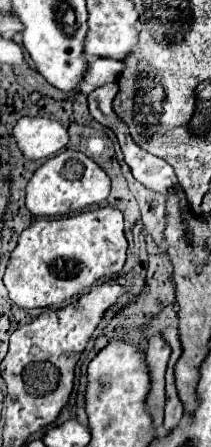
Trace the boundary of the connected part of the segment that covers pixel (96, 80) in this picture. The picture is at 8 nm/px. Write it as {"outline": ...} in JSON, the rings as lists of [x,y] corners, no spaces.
{"outline":[[[92,59],[84,81],[90,83],[92,87],[100,87],[104,83],[118,81],[122,69],[124,69],[124,65],[120,61],[112,61],[112,59]]]}

